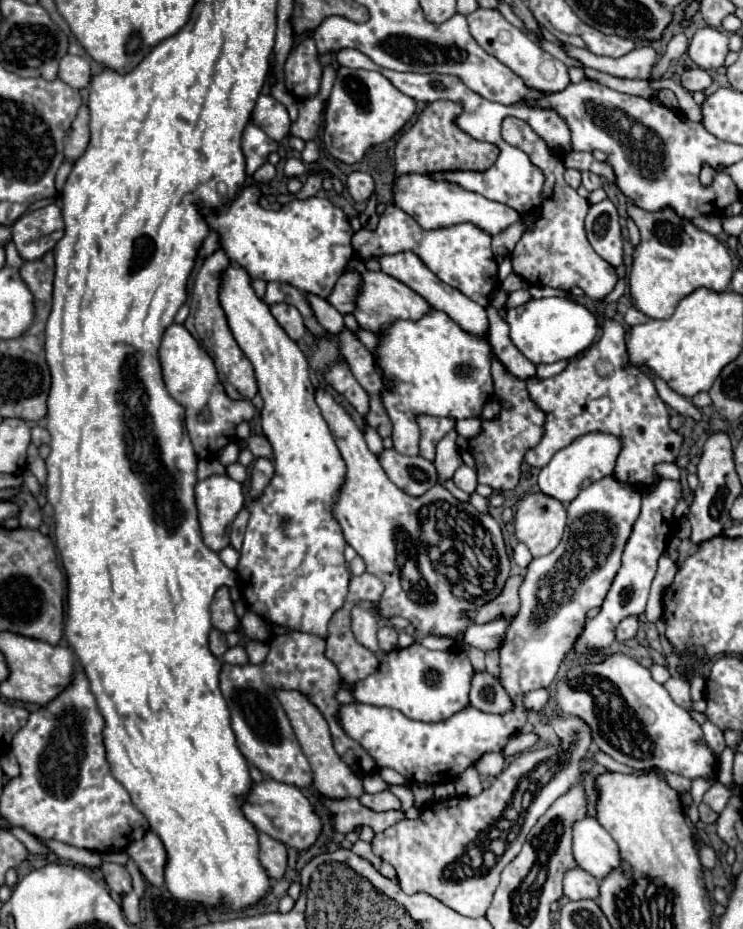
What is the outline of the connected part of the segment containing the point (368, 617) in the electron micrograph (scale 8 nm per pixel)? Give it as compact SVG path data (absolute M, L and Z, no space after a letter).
M353 606L351 610L351 632L359 644L365 648L379 652L377 648L377 616L361 606Z

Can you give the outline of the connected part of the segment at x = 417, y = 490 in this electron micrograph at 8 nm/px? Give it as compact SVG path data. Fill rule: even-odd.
M391 448L379 454L379 464L389 480L409 496L421 496L437 482L435 466L421 456L405 456Z

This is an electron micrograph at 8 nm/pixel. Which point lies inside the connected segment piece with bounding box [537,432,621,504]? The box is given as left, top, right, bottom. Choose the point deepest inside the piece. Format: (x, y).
(591, 457)

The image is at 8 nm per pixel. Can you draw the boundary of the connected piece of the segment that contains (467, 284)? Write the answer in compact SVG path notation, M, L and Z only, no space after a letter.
M389 204L379 218L377 230L371 232L371 230L361 228L359 232L355 232L353 248L355 248L355 256L361 260L369 260L381 254L395 254L395 252L411 250L425 262L425 266L439 280L457 288L467 298L471 298L473 302L485 308L489 304L489 292L497 286L497 262L491 250L491 236L469 222L453 224L447 228L423 230L409 214Z

